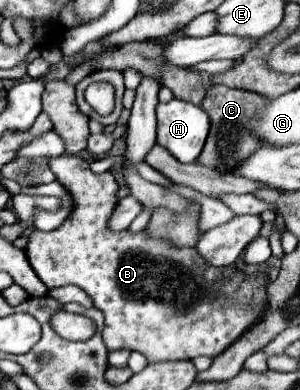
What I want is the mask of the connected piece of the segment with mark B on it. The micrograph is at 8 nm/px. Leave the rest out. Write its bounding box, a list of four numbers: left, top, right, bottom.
[26,154,266,362]

